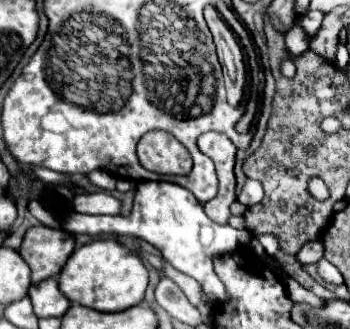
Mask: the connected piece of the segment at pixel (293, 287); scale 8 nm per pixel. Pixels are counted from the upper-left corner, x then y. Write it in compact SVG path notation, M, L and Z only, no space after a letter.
M291 277L285 280L284 286L287 296L294 303L306 302L312 307L320 307L320 305L324 305L324 299L320 299L320 297L317 297L311 291L308 291L302 287L296 280L292 279Z

